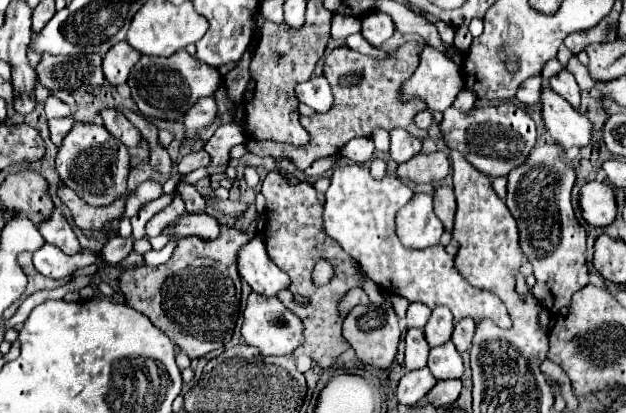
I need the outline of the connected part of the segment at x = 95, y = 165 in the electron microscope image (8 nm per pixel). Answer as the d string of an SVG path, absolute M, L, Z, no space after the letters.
M75 124L59 146L55 168L61 176L61 182L75 190L83 202L91 206L109 206L127 190L129 150L119 140L115 140L105 126Z

